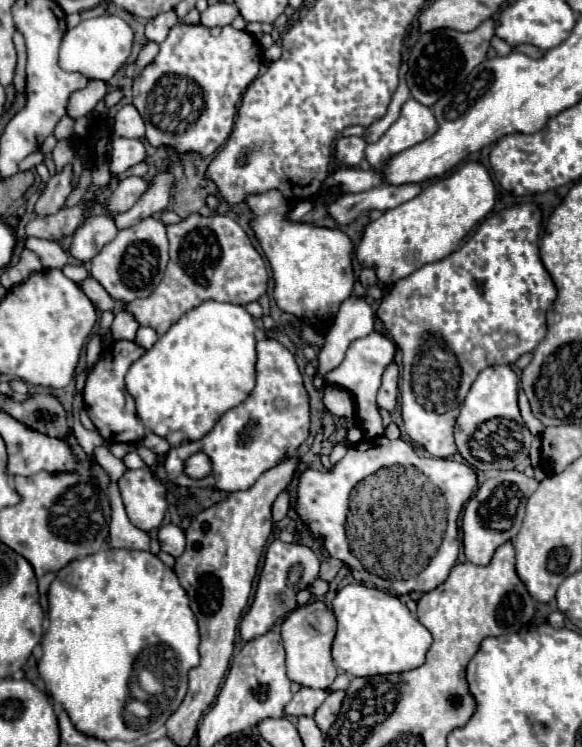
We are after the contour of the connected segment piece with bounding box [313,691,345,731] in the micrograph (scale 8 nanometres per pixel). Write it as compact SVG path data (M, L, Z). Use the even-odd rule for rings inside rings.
M333 691L325 701L323 701L323 705L315 711L315 723L317 723L317 727L321 729L321 731L327 731L331 725L333 725L333 721L337 719L337 713L339 713L339 709L341 709L341 701L343 701L343 697L345 697L345 691Z

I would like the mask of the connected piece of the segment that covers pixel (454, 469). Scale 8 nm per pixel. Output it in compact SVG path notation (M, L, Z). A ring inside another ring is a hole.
M385 435L381 437L375 437L375 439L369 439L369 441L361 441L357 445L351 445L347 449L347 455L331 469L331 471L303 471L299 475L299 493L297 493L297 503L295 503L295 509L299 513L299 517L305 521L305 525L309 527L309 531L315 535L315 537L323 537L325 539L325 549L329 551L331 557L335 559L341 559L343 563L347 563L351 567L351 573L353 577L363 583L365 587L373 587L373 589L381 589L381 591L387 591L387 593L393 593L393 595L403 595L403 593L411 593L411 591L417 591L417 593L429 593L433 589L437 589L441 583L445 583L451 567L455 565L457 561L457 555L459 555L459 529L457 529L457 521L459 521L459 513L465 505L465 501L469 501L469 497L473 495L473 491L477 489L477 473L471 465L467 463L457 463L453 459L437 459L437 457L419 457L411 443L403 441L403 439L397 439L397 441L391 441L387 439ZM417 519L425 519L423 527L417 529L415 521Z

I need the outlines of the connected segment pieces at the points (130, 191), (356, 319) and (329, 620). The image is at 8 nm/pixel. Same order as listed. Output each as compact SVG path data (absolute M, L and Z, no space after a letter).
M127 177L127 179L119 181L117 189L105 201L107 215L113 219L115 215L129 211L137 203L137 199L145 193L145 187L147 187L147 183L141 177Z
M351 295L345 299L333 319L333 325L327 333L327 341L319 351L319 371L315 375L315 385L323 387L325 371L337 367L353 339L365 337L375 329L375 315L371 305L363 297Z
M315 601L291 611L281 623L281 639L287 651L287 677L303 687L327 689L337 677L337 667L331 659L331 643L335 637L335 615L325 603Z

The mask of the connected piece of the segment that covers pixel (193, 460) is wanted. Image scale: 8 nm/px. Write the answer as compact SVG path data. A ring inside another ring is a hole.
M191 455L187 459L187 467L189 467L189 477L193 479L209 475L209 459L205 459L205 455Z

